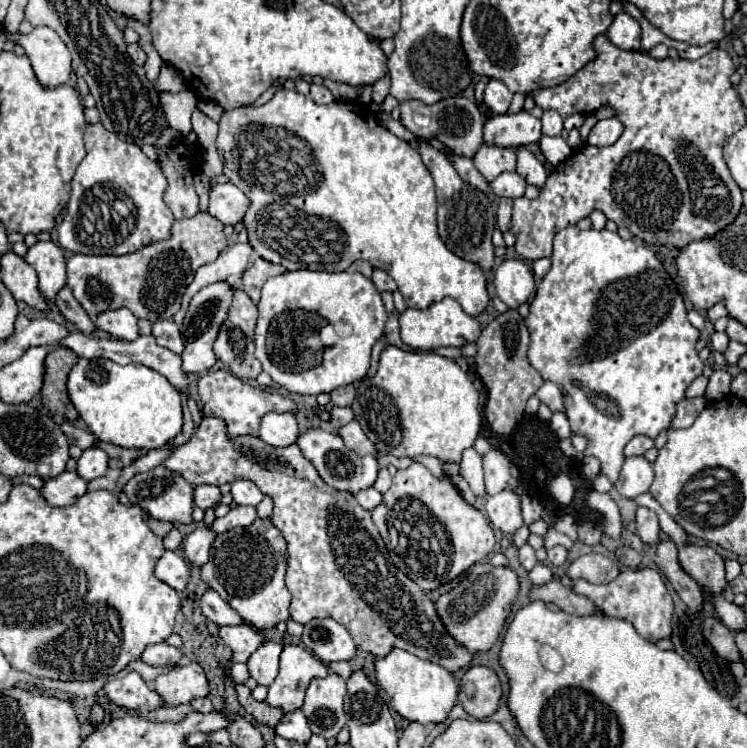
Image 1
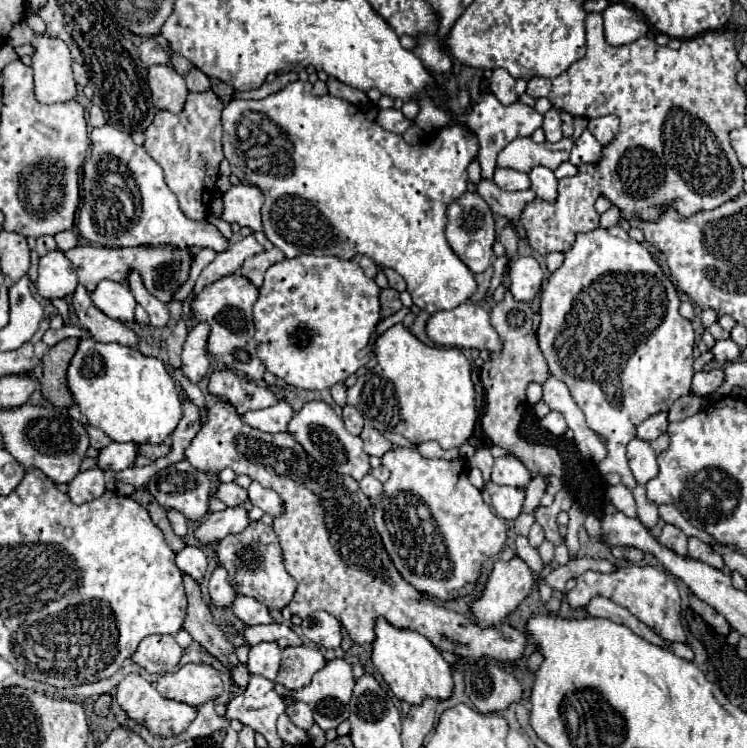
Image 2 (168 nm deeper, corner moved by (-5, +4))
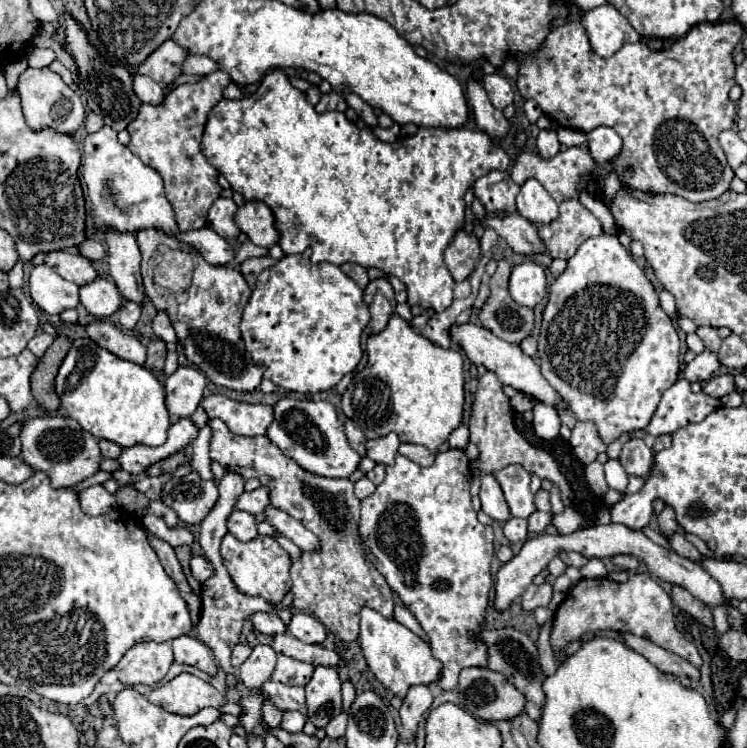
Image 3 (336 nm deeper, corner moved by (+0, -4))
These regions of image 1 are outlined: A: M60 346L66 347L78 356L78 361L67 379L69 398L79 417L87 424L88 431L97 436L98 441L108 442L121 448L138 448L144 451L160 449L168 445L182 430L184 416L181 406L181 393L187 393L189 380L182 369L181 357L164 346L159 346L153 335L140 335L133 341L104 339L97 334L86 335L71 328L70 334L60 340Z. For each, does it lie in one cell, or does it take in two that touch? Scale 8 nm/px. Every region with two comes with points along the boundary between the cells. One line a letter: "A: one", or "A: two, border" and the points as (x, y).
A: two, border (78, 357), (106, 357), (122, 364), (140, 363), (158, 371), (182, 392)

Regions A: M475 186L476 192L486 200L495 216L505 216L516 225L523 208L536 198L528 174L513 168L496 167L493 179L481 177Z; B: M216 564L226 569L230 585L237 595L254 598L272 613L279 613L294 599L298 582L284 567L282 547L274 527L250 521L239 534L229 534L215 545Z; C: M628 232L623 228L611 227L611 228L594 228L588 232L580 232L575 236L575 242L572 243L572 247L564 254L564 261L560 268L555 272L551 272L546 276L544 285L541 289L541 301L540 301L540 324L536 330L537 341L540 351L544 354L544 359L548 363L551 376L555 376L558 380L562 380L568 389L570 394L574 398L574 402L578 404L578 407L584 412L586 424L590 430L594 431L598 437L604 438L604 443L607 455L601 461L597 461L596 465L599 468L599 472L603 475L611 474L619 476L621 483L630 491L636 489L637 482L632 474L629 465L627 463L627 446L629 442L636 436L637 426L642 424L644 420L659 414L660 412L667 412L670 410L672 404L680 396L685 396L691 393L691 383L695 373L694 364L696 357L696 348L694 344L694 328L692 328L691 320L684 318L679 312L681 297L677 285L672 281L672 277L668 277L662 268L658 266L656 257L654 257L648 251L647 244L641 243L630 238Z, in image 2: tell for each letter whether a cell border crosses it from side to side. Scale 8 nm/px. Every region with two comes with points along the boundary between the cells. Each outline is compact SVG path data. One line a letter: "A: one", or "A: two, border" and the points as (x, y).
A: two, border (493, 178), (493, 181), (503, 189), (530, 189)
B: one
C: one

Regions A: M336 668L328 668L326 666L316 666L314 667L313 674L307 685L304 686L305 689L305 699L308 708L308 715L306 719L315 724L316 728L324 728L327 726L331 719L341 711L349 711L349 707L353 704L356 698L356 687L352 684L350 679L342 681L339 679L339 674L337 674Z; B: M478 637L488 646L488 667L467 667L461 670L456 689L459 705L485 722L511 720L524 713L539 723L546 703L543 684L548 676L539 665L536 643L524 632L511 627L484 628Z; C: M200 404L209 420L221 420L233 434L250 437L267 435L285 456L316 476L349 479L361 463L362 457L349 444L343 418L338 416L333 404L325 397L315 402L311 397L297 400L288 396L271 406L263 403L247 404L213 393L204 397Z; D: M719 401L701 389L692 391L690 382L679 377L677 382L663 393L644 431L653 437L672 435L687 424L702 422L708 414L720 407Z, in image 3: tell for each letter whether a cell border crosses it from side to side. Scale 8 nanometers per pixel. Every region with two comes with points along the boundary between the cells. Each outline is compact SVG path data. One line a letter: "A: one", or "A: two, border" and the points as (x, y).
A: two, border (342, 683), (341, 707), (344, 710)
B: two, border (488, 667), (494, 671), (500, 671), (524, 696), (524, 712)
C: two, border (272, 406), (272, 419), (265, 429), (266, 434)
D: one

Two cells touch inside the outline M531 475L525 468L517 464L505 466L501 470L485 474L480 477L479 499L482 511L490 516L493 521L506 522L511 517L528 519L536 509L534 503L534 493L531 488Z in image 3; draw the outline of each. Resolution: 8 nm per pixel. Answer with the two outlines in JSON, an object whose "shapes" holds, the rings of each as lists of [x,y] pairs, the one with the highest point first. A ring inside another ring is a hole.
{"shapes":[[[[512,464],[492,474],[503,489],[511,516],[528,519],[536,509],[534,493],[530,488],[529,472],[526,472],[522,466]]],[[[485,474],[483,477],[480,477],[478,497],[482,511],[490,516],[493,521],[506,522],[506,520],[512,517],[503,489],[493,474]]]]}

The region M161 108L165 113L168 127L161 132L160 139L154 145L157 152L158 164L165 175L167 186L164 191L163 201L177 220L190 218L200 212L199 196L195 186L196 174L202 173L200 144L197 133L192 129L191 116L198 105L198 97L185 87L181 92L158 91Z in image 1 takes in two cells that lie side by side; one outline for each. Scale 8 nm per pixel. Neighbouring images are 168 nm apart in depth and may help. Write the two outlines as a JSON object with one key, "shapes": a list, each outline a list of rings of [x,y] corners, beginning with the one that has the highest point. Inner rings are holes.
{"shapes":[[[[185,87],[181,92],[158,91],[161,108],[168,127],[188,134],[192,129],[191,116],[198,105],[198,97]]],[[[165,127],[154,148],[157,152],[161,172],[163,172],[167,180],[163,201],[171,209],[173,217],[177,220],[195,216],[195,214],[200,212],[200,200],[197,195],[194,179],[196,174],[202,173],[201,158],[199,156],[200,144],[197,133],[191,129],[191,132],[188,132],[188,134],[182,134],[182,132],[175,130],[175,128]]]]}

